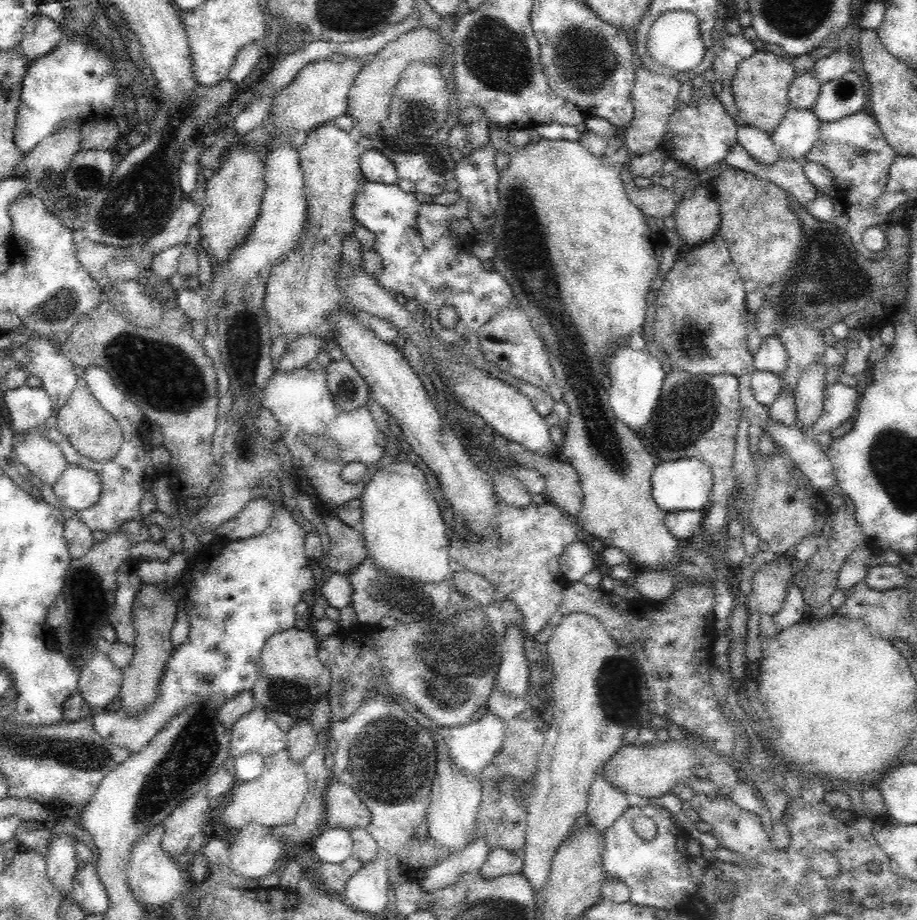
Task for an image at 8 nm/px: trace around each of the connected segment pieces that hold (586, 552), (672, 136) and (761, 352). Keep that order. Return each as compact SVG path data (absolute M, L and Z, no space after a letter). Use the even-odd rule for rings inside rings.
M579 540L570 544L559 558L562 574L571 582L580 581L588 572L594 569L594 553L589 544Z
M695 88L688 102L677 103L676 108L672 110L672 116L666 122L662 149L667 153L669 159L675 160L678 166L689 167L692 171L704 170L725 159L730 147L737 143L737 130L738 125L735 119L724 108L719 95L714 93L711 96L704 95L701 88Z
M765 334L756 354L753 365L757 371L771 372L780 376L788 362L788 353L784 343L776 334Z

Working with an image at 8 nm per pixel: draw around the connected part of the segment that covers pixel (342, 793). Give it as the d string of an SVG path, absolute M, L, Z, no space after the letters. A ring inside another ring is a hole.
M332 778L324 800L324 827L367 828L372 821L372 814L348 784Z

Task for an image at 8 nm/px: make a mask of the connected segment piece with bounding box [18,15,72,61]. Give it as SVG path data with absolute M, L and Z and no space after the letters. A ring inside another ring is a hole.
M32 15L24 26L24 38L19 50L31 61L46 56L53 48L65 45L72 34L64 34L58 23L48 16Z

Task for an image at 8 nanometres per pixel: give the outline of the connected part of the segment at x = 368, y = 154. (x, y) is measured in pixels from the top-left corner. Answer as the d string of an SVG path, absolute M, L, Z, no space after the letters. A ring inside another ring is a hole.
M366 148L360 157L360 168L364 178L370 182L397 184L398 175L394 163L378 150Z

